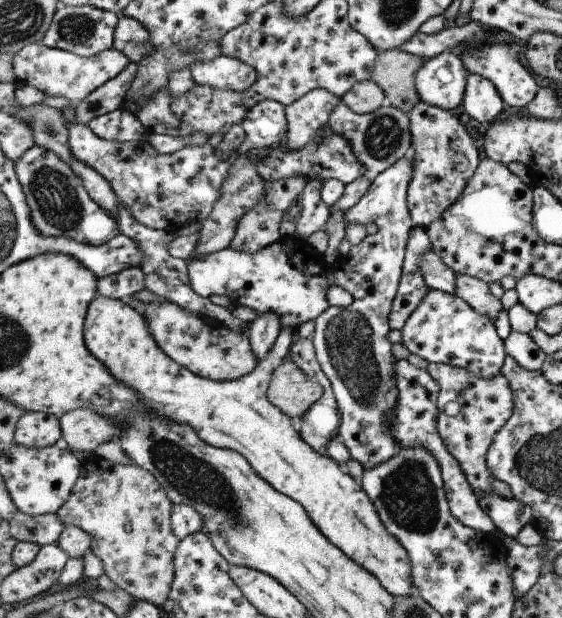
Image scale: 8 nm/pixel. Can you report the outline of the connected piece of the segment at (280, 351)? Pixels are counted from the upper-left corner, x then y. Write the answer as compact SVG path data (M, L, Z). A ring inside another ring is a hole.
M98 294L88 310L84 337L89 350L104 362L122 383L127 383L137 390L142 401L145 401L150 409L156 410L176 423L191 425L205 442L213 446L230 448L244 454L264 479L268 479L284 495L297 499L305 510L308 510L312 521L320 527L329 542L344 551L359 566L365 567L365 570L376 575L394 597L409 597L416 593L410 554L402 542L388 531L364 487L335 459L319 454L309 446L300 435L300 431L293 428L291 417L269 400L268 388L271 386L273 372L284 363L285 356L290 354L297 339L293 329L282 329L272 352L259 362L256 369L247 376L232 381L214 381L196 375L165 354L156 341L145 314L128 300Z

